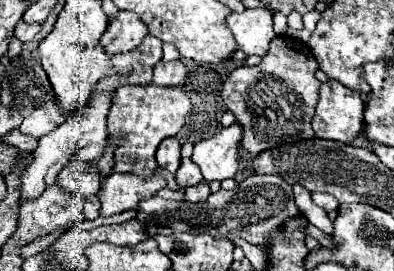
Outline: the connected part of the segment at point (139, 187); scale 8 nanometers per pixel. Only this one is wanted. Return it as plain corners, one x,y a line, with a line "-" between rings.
112,172
102,182
100,214
112,216
112,214
120,214
126,210
134,210
140,200
152,198
162,188
166,188
166,178
158,172
154,172
150,178
140,178
136,174

